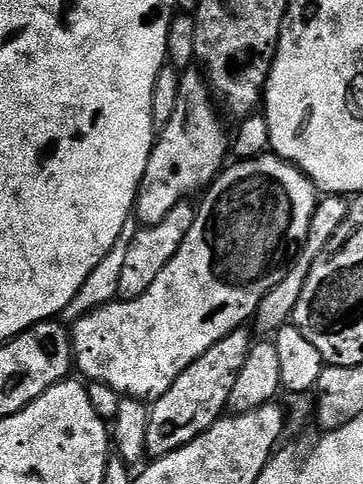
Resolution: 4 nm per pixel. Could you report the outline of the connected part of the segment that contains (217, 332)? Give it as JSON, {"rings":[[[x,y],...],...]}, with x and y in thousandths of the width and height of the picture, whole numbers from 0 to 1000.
{"rings":[[[749,314],[645,337],[623,341],[562,395],[537,463],[493,504],[493,521],[394,612],[298,624],[198,667],[201,744],[245,789],[295,793],[350,822],[430,826],[581,711],[656,680],[672,657],[694,659],[741,597],[774,581],[780,552],[846,492],[879,395],[832,351]]]}

